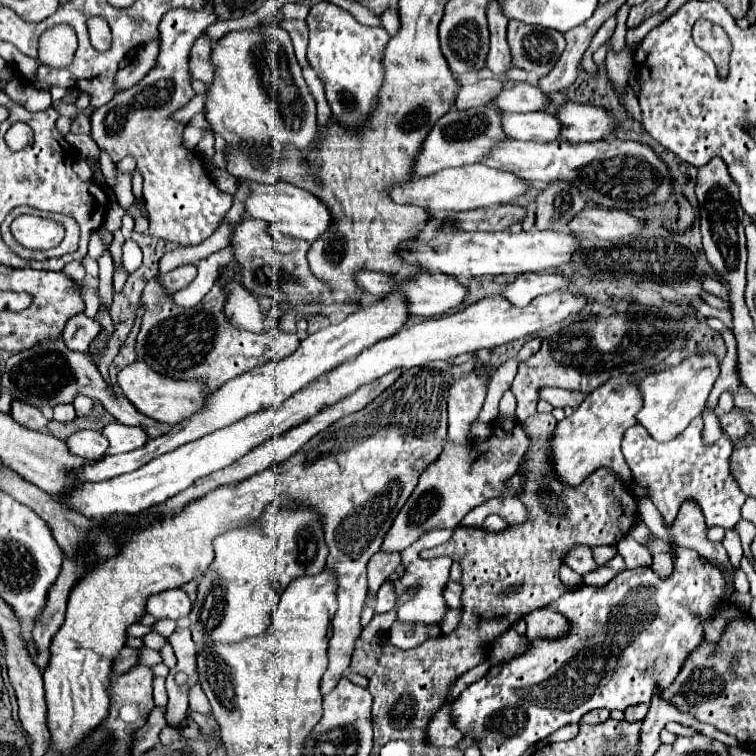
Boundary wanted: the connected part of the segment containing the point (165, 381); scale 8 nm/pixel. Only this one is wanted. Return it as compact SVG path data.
M134 361L132 365L124 367L118 373L118 385L140 413L168 425L176 425L180 423L180 419L188 419L192 411L200 411L200 407L204 407L204 395L210 395L208 387L204 387L204 379L180 381L180 379L164 377L152 371L144 361Z

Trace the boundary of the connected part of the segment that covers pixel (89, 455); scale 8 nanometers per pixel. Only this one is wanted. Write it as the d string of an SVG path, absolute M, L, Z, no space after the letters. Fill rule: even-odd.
M78 431L68 437L66 441L68 449L88 461L98 461L104 457L104 451L108 449L108 439L100 431Z

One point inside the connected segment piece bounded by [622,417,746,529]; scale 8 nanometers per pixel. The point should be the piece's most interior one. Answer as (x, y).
(670, 475)

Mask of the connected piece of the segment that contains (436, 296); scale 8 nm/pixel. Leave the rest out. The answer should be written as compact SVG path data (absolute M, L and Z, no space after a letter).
M424 273L402 287L408 299L410 313L426 319L456 309L468 295L468 289L460 281L452 279L452 275L440 273Z

